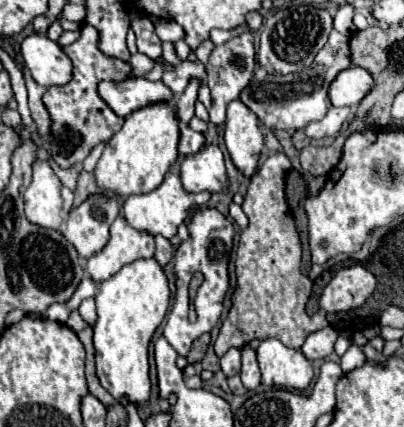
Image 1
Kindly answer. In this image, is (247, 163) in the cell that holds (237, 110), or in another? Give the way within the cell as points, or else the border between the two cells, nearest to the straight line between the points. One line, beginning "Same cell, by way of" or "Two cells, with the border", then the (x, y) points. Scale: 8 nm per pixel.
Same cell, by way of (234, 135)

